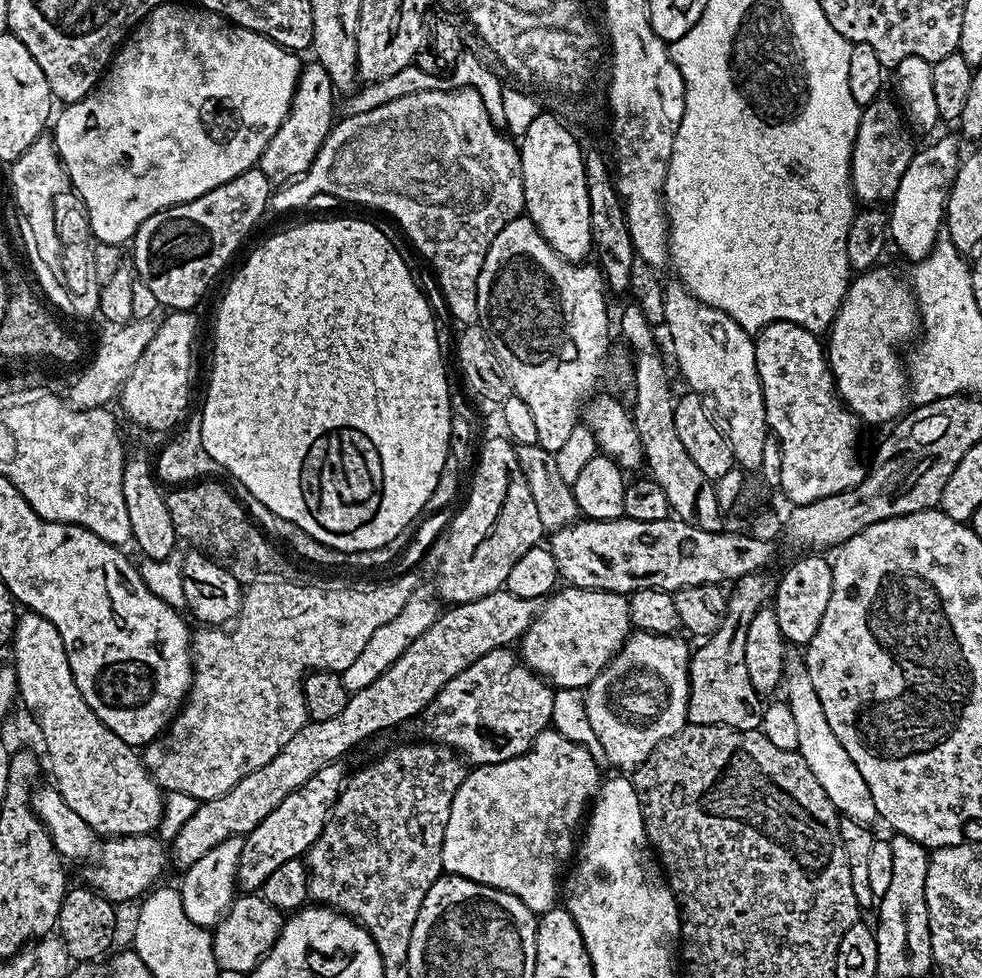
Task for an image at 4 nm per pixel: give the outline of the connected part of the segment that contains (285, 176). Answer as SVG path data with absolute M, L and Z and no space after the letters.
M305 63L301 67L300 77L296 79L296 93L292 95L292 105L288 107L286 118L274 138L270 138L258 161L258 167L268 180L283 186L304 173L337 119L336 99L338 96L330 82L330 74L326 74L326 70L318 63Z

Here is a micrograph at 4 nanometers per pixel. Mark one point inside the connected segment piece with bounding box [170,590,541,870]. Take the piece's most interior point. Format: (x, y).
(457, 638)

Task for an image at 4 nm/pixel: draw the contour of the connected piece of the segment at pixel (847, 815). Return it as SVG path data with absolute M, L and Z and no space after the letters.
M787 659L784 663L784 671L784 691L786 690L784 700L790 706L794 723L797 725L797 752L805 759L806 766L813 771L814 778L818 779L818 784L826 791L831 804L835 806L841 817L865 826L873 825L878 814L870 795L870 788L866 786L865 779L851 761L850 754L843 749L841 742L834 735L834 730L827 722L826 714L822 711L822 702L814 691L814 684L810 681L808 668L803 659Z

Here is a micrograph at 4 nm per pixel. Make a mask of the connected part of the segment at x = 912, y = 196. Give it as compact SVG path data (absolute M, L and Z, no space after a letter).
M944 136L924 150L919 149L913 153L910 165L898 184L898 190L895 191L895 198L890 202L889 239L911 263L928 256L940 236L948 191L962 163L962 151L960 152L959 146L956 145L957 137L953 136Z

